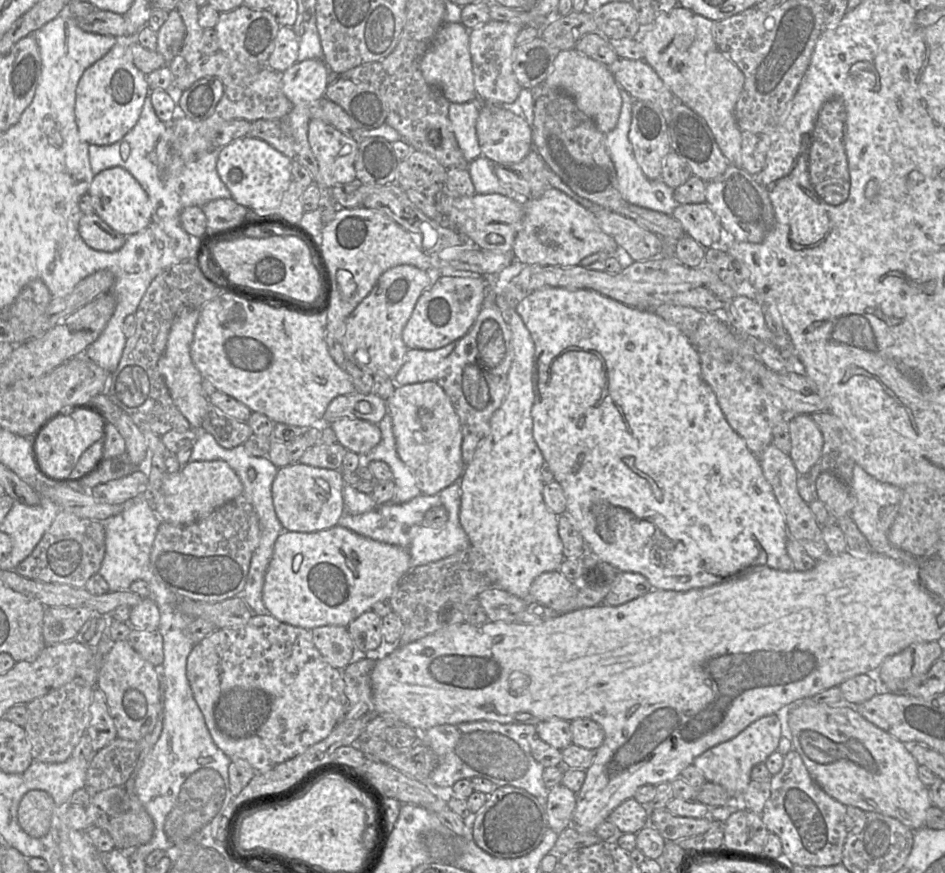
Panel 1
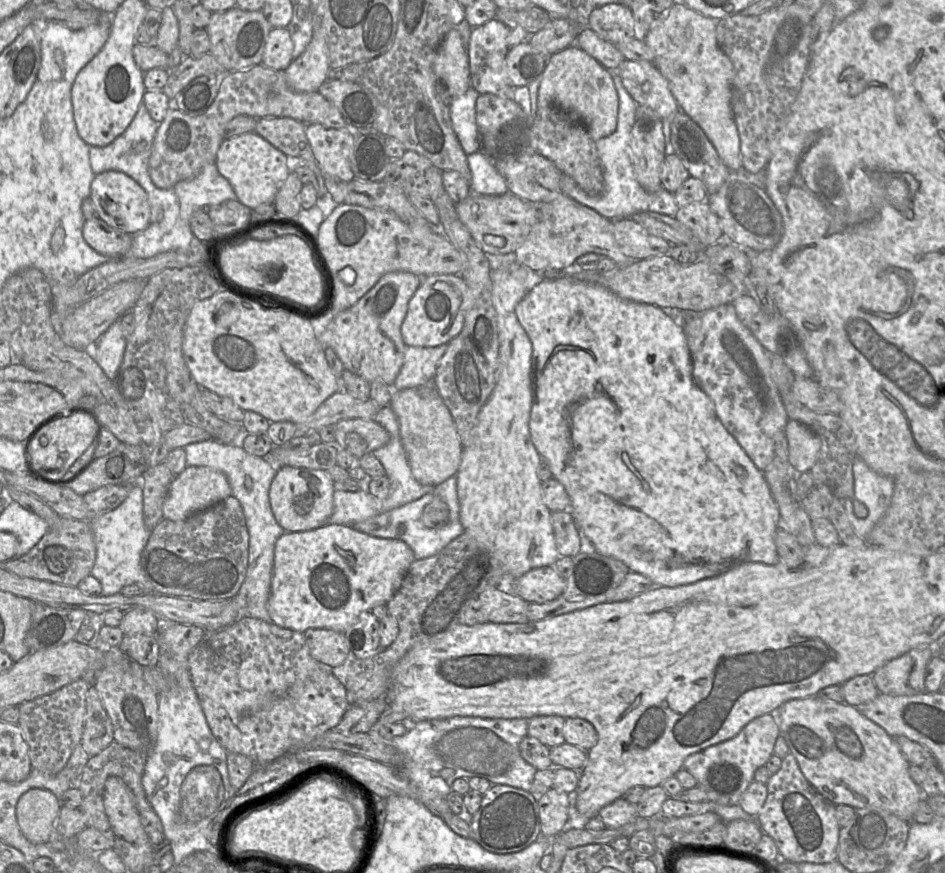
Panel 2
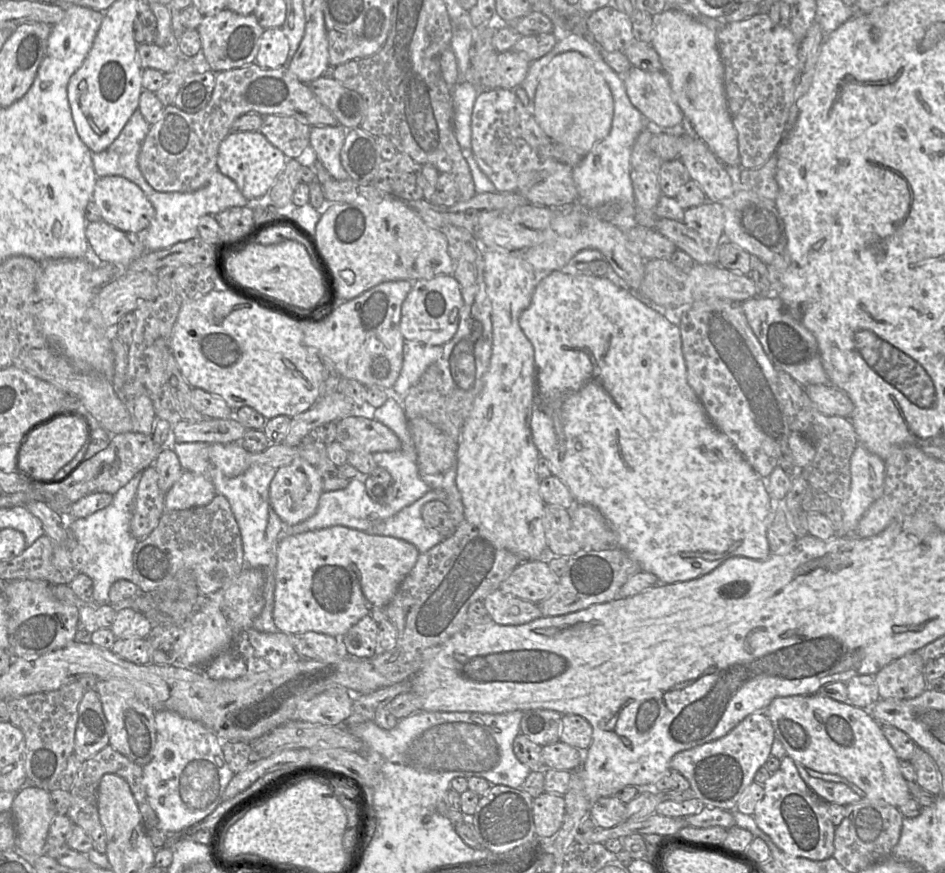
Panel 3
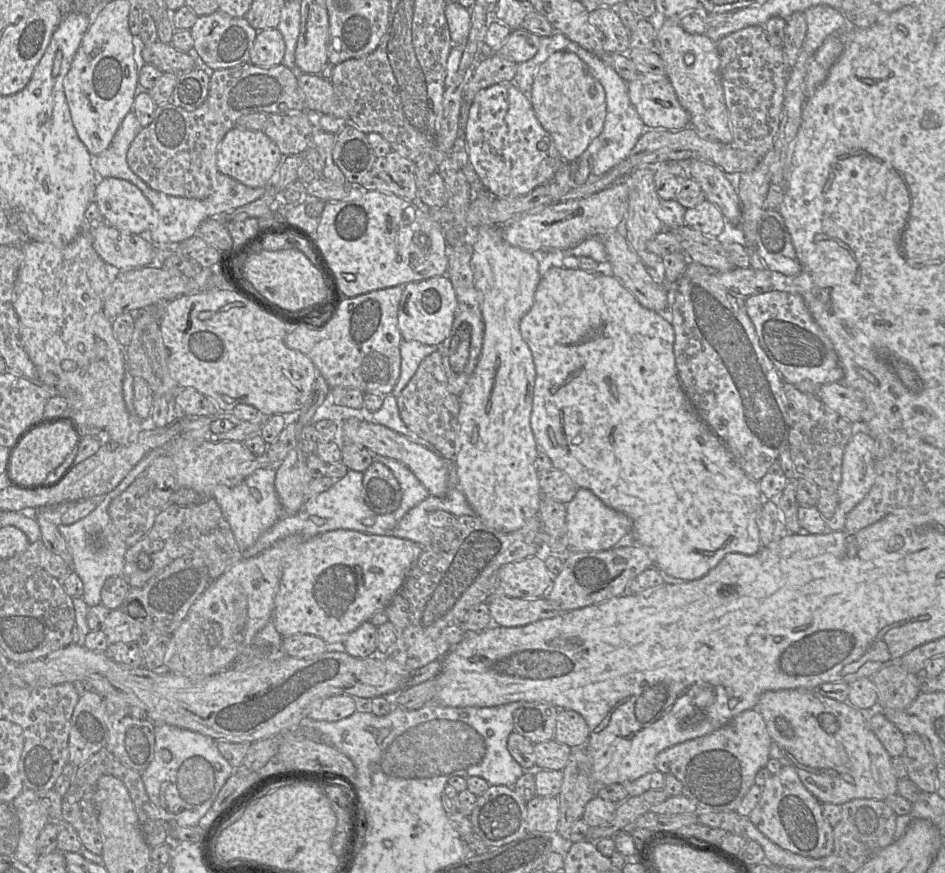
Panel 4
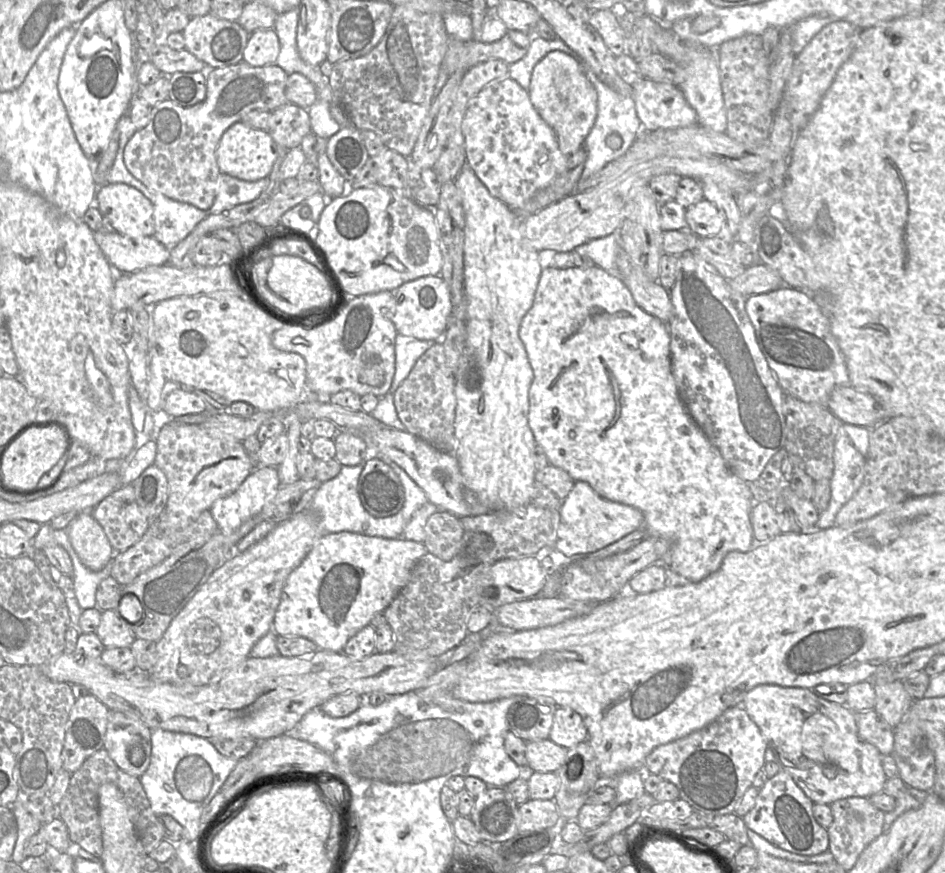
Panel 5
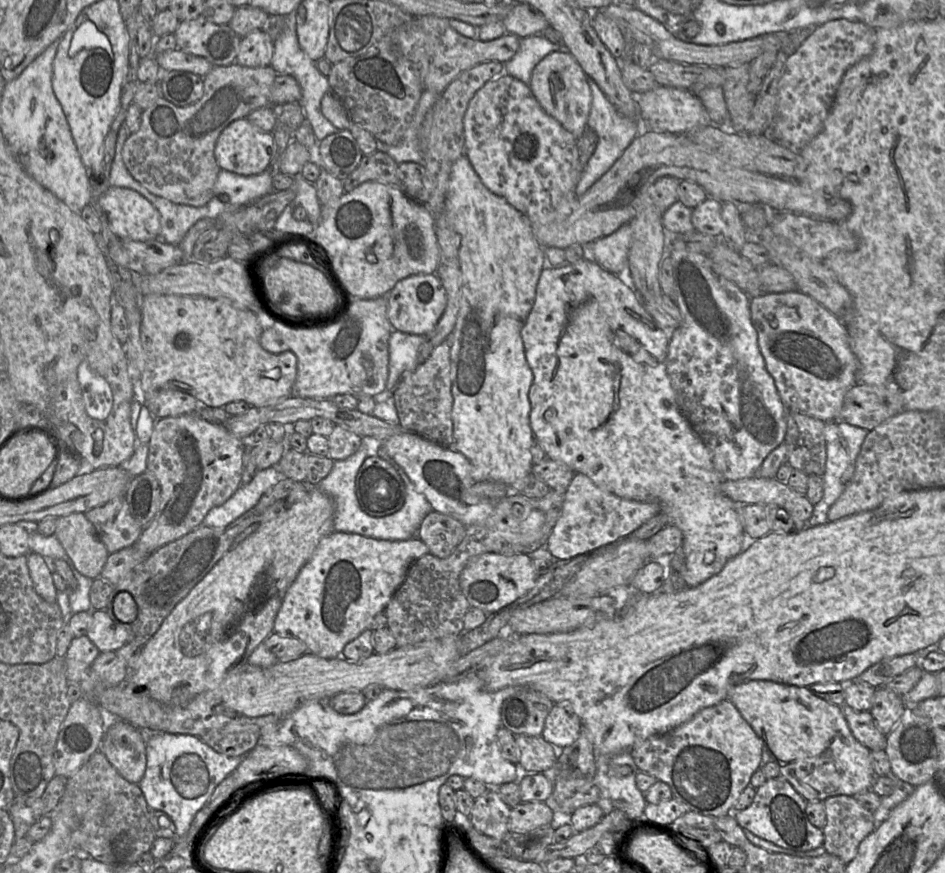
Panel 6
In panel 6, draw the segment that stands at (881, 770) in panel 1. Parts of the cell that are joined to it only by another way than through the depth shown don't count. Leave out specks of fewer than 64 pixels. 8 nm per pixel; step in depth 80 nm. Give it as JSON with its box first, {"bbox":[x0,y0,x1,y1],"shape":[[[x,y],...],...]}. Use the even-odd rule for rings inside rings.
{"bbox":[728,680,876,802],"shape":[[[751,680],[736,685],[729,690],[728,700],[736,706],[742,717],[762,739],[763,752],[777,763],[780,777],[786,779],[807,802],[871,791],[876,779],[871,751],[853,736],[841,706],[814,695],[808,687],[770,680]]]}

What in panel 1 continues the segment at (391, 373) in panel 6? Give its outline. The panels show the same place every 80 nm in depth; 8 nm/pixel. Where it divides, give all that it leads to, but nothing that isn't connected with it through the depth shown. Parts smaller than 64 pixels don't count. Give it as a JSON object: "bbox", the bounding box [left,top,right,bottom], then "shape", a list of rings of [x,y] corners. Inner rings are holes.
{"bbox":[393,342,456,386],"shape":[[[452,342],[436,350],[407,349],[404,363],[393,381],[397,386],[436,381],[438,364],[454,350],[456,344]]]}

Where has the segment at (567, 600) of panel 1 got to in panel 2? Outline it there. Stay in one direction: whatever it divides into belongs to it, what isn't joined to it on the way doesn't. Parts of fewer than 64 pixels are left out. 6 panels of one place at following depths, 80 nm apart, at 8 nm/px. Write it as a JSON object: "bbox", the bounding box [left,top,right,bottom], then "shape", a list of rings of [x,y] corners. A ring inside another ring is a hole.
{"bbox":[513,566,566,603],"shape":[[[553,566],[533,568],[513,581],[513,593],[527,603],[545,603],[559,597],[566,579]]]}

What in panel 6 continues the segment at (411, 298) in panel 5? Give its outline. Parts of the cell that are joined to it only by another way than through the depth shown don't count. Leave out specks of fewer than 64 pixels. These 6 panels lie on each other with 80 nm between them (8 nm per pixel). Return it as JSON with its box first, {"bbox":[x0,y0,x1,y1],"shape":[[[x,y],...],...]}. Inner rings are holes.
{"bbox":[386,274,447,336],"shape":[[[418,274],[404,278],[396,283],[386,298],[387,317],[393,330],[420,336],[433,332],[447,304],[446,291],[436,274]]]}

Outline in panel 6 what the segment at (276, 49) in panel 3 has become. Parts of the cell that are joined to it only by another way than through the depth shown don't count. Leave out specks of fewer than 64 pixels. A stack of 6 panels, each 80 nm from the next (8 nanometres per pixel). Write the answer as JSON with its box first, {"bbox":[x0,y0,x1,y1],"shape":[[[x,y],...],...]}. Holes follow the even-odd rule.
{"bbox":[236,30,274,68],"shape":[[[255,30],[241,39],[236,64],[256,68],[270,65],[274,40],[263,30]]]}

